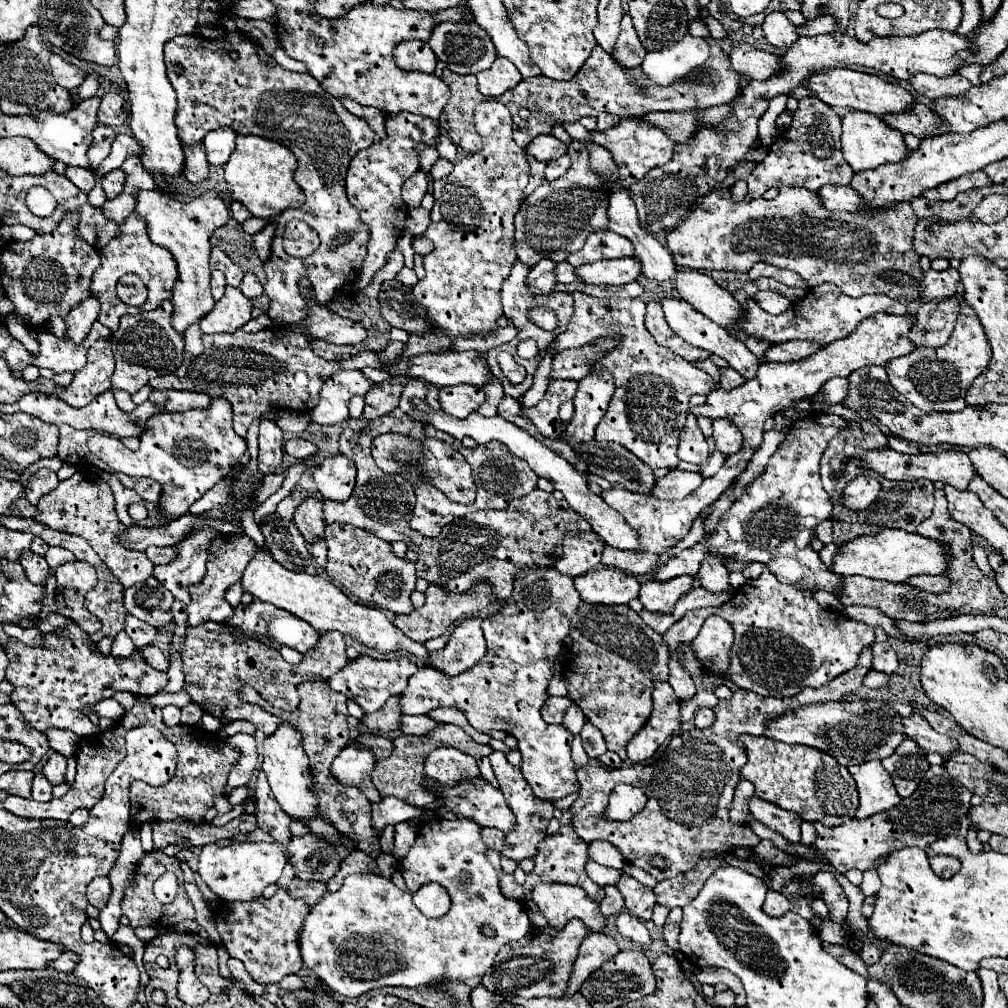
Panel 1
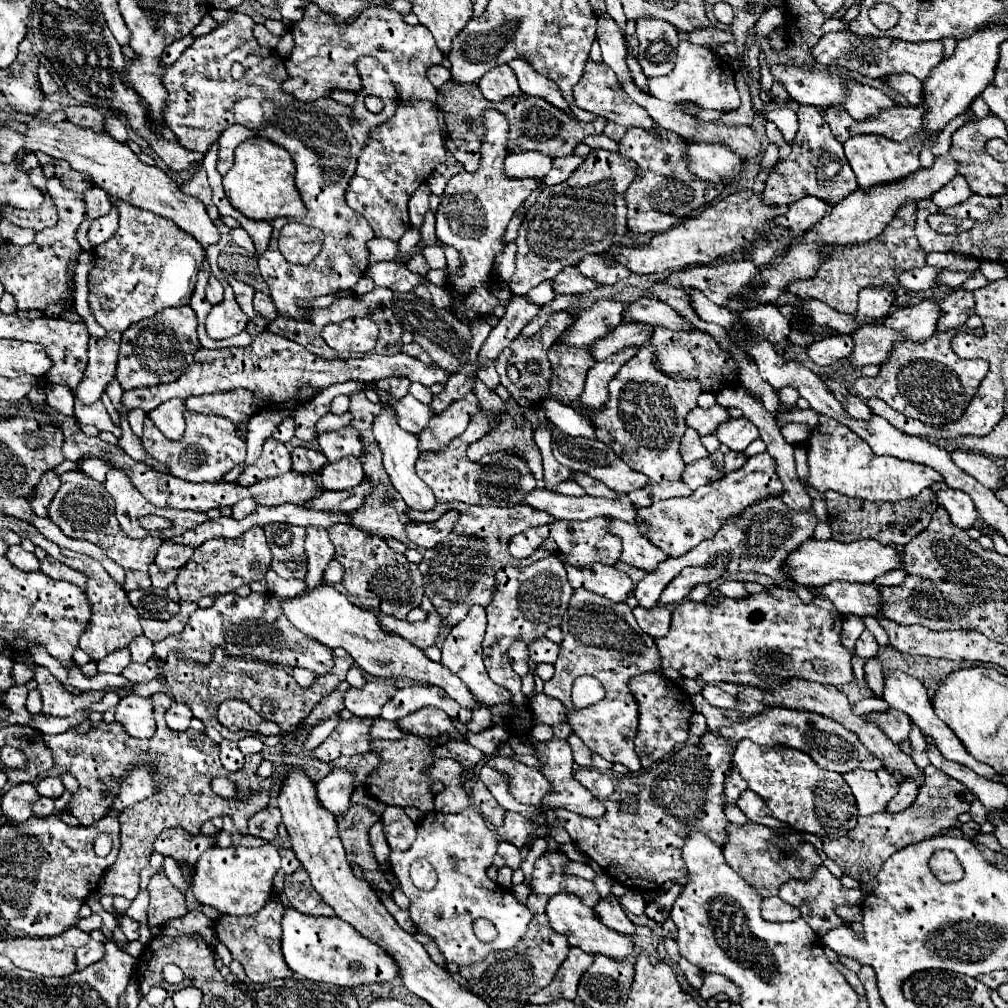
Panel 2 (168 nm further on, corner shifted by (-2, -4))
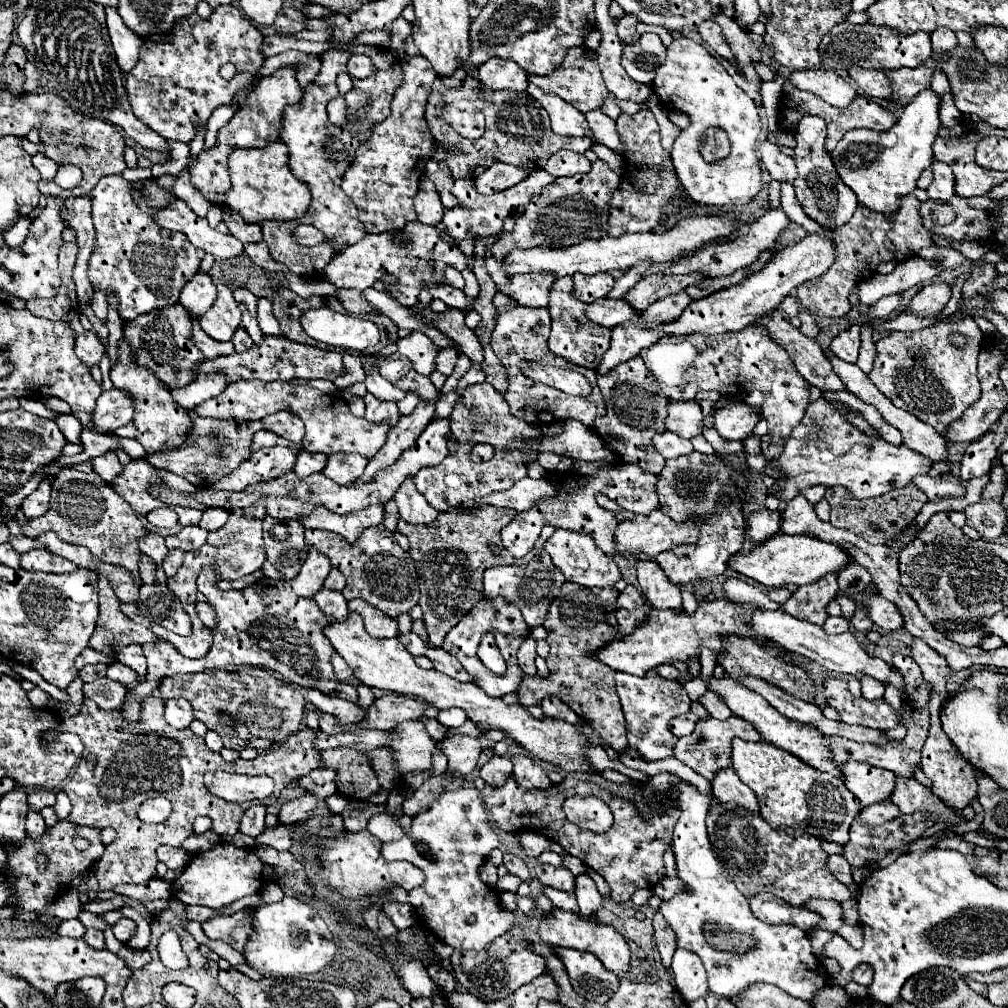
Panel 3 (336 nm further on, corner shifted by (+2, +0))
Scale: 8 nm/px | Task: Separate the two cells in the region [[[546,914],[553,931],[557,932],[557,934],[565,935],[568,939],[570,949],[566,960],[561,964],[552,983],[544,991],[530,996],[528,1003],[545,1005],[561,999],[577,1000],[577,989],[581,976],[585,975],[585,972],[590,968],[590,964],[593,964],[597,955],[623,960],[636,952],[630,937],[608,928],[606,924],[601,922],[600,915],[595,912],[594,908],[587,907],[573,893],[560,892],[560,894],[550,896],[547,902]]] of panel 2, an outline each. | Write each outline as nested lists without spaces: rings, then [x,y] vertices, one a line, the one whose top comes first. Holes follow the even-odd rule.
[[[560,892],[560,894],[550,896],[547,902],[546,914],[553,931],[565,935],[570,947],[578,946],[585,952],[608,956],[608,958],[615,960],[627,959],[636,952],[630,937],[608,928],[606,924],[601,922],[600,915],[595,912],[594,908],[587,907],[573,893]]]
[[[578,946],[570,947],[552,983],[544,991],[530,996],[528,1003],[537,1005],[552,1004],[558,1000],[577,1000],[577,989],[581,976],[585,975],[598,954],[585,952]]]

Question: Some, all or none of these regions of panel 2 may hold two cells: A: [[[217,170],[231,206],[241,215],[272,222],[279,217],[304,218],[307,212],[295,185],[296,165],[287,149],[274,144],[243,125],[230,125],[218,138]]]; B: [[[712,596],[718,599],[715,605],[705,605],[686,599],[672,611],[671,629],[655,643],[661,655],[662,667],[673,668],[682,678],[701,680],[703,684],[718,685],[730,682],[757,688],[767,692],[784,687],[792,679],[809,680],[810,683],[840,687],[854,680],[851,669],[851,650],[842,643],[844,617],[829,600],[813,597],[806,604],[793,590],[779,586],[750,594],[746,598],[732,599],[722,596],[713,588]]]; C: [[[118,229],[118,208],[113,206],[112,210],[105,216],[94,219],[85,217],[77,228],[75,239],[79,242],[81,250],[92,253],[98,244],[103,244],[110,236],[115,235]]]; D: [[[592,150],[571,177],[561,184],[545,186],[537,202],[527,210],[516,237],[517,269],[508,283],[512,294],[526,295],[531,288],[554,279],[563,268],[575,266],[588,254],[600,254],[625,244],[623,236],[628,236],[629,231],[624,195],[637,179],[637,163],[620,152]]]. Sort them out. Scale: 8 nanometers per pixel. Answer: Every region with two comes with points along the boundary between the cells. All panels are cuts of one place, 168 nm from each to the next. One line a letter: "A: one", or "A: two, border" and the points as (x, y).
A: two, border (256, 135), (250, 136), (233, 151), (233, 163), (223, 175)
B: one
C: two, border (92, 219), (88, 228), (87, 239), (95, 246)
D: one

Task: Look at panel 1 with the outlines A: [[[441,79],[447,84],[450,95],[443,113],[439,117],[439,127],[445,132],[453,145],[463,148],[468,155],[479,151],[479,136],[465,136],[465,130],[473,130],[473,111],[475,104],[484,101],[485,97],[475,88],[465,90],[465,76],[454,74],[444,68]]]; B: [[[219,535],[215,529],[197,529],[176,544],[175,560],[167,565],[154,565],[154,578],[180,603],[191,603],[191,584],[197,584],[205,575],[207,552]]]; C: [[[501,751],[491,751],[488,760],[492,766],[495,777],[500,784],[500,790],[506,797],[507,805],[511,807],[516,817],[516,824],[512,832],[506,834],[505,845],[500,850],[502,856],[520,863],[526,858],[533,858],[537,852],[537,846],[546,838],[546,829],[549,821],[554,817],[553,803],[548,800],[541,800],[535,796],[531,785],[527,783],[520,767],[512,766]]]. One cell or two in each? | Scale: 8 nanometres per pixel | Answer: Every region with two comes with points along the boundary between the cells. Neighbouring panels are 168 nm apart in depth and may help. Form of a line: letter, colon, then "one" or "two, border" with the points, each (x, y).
A: one
B: one
C: one

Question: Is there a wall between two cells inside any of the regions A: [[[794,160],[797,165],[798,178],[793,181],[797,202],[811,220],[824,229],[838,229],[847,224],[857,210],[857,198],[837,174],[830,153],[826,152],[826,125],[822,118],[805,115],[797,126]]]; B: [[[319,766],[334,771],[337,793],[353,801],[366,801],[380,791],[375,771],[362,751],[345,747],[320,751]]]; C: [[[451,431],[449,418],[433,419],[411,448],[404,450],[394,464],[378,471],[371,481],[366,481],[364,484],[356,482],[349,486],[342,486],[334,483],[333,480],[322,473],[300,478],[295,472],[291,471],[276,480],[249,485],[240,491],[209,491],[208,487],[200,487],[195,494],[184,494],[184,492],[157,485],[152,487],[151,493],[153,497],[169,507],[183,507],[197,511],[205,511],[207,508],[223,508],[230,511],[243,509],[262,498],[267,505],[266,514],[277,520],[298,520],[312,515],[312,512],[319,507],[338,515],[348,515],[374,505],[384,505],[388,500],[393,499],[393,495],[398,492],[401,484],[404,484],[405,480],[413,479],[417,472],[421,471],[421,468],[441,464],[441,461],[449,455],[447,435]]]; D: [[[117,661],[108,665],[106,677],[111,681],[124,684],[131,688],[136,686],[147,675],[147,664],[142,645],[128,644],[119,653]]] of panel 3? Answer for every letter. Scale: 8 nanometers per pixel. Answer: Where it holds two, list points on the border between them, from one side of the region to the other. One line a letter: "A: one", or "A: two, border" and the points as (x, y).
A: one
B: one
C: one
D: two, border (117, 661), (128, 665), (139, 681)

